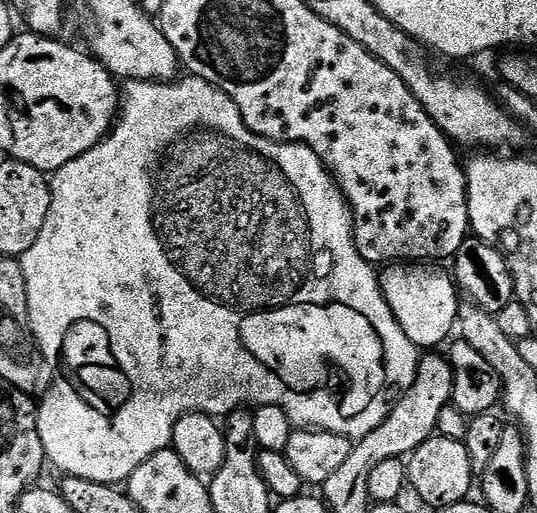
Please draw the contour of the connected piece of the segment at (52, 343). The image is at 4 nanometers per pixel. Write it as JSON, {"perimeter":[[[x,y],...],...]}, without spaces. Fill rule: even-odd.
{"perimeter":[[[181,76],[168,82],[126,81],[123,93],[119,98],[119,117],[116,119],[115,125],[101,138],[97,146],[83,152],[75,160],[71,160],[71,164],[63,164],[63,168],[56,170],[52,175],[49,187],[51,188],[51,208],[47,212],[43,232],[39,232],[39,240],[35,240],[35,244],[31,244],[31,248],[27,248],[27,252],[21,255],[19,261],[23,268],[23,276],[27,280],[29,322],[33,326],[33,336],[37,340],[37,349],[41,351],[43,370],[47,375],[47,381],[44,383],[44,386],[46,385],[45,391],[42,392],[41,398],[39,397],[37,407],[37,431],[43,440],[46,459],[52,465],[54,462],[62,470],[60,472],[62,475],[108,486],[128,483],[135,468],[139,468],[139,464],[143,464],[143,460],[155,456],[155,452],[172,447],[175,424],[179,424],[179,420],[184,414],[228,416],[245,407],[283,406],[289,413],[289,421],[293,423],[294,427],[303,430],[326,430],[356,440],[367,436],[367,432],[375,432],[375,428],[379,428],[379,424],[383,424],[383,420],[387,420],[387,416],[397,407],[401,397],[411,388],[417,371],[419,347],[411,340],[407,340],[403,328],[395,320],[395,316],[381,291],[381,280],[374,263],[363,260],[363,256],[359,256],[353,239],[353,215],[341,189],[334,182],[333,175],[325,169],[319,156],[315,156],[315,152],[311,148],[302,146],[300,142],[272,142],[270,138],[260,138],[257,134],[252,134],[237,105],[223,91],[216,90],[209,82],[192,76]]]}

